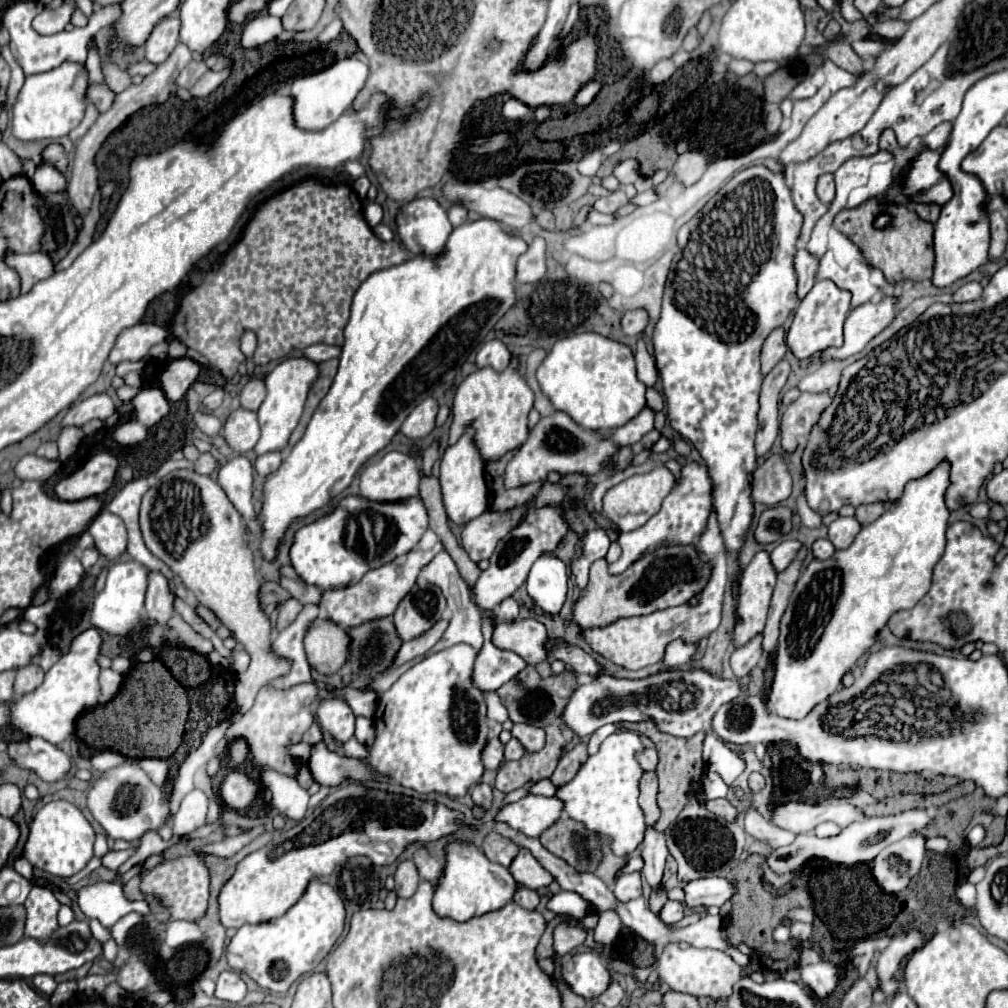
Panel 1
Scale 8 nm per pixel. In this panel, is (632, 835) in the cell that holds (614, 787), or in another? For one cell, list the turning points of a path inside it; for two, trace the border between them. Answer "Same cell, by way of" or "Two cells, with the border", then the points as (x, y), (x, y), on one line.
Same cell, by way of (620, 812)

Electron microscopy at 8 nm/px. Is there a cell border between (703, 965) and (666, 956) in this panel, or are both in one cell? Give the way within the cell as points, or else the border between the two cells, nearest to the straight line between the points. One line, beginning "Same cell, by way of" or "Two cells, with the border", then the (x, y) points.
Same cell, by way of (667, 964)

